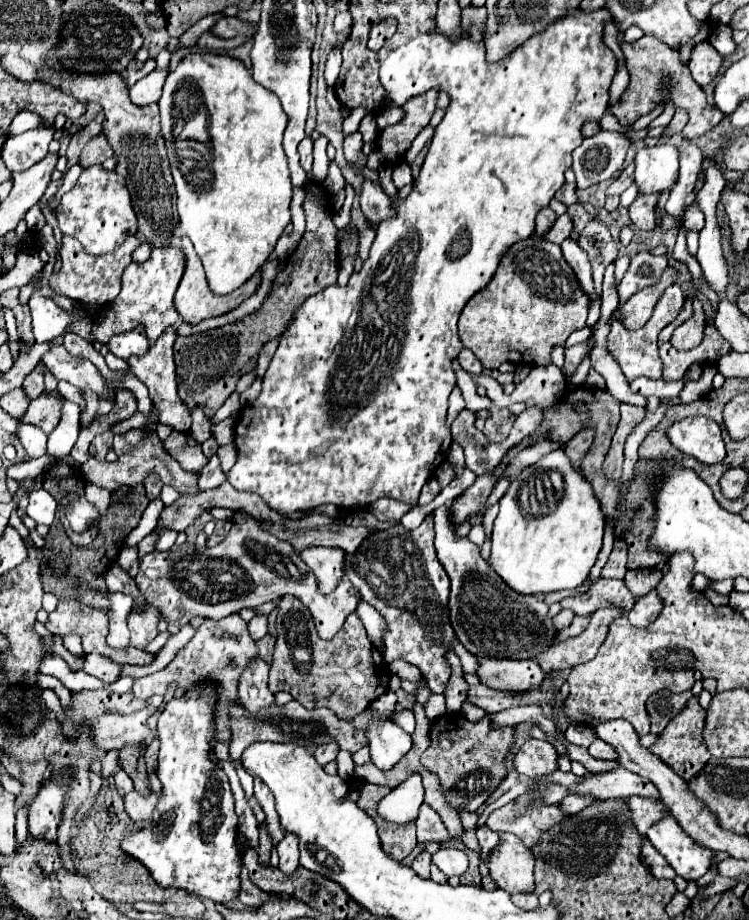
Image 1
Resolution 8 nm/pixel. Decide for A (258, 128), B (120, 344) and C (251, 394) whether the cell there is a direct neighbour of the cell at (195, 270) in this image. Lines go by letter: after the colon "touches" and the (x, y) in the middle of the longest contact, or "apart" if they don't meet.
A: touches (206, 275)
B: apart
C: apart

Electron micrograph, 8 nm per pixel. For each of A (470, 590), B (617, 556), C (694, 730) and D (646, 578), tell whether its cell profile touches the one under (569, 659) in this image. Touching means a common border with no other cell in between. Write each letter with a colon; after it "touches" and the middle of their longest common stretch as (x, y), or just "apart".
A: touches (545, 650)
B: apart
C: apart
D: apart

